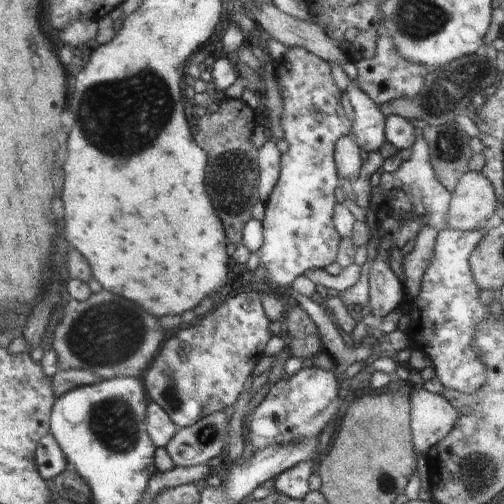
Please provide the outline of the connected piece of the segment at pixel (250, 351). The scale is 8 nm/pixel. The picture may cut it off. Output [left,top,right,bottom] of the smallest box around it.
[144,291,270,429]

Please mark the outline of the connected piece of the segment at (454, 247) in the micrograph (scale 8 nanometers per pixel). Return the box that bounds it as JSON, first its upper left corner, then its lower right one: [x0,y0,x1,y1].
[406,228,493,394]

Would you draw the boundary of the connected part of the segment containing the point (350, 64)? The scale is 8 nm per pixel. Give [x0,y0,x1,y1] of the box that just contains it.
[339,58,386,150]

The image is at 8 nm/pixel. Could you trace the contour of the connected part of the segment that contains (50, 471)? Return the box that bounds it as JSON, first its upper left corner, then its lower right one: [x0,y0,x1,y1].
[36,432,70,481]

